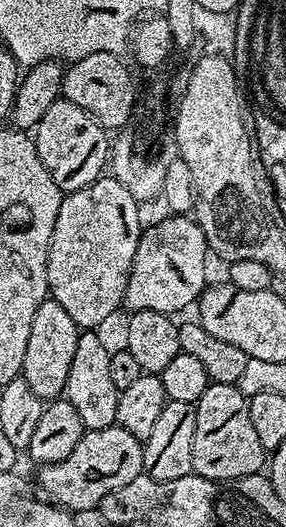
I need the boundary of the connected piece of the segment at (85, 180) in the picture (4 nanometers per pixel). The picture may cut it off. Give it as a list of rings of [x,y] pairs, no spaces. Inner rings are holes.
[[[64,97],[48,105],[48,113],[40,117],[37,127],[33,128],[32,138],[36,153],[40,153],[40,161],[44,161],[44,169],[48,169],[52,181],[56,181],[63,193],[84,189],[103,178],[105,171],[102,170],[105,167],[107,170],[112,155],[112,139],[106,128],[84,113],[80,105],[72,105],[72,101]]]

